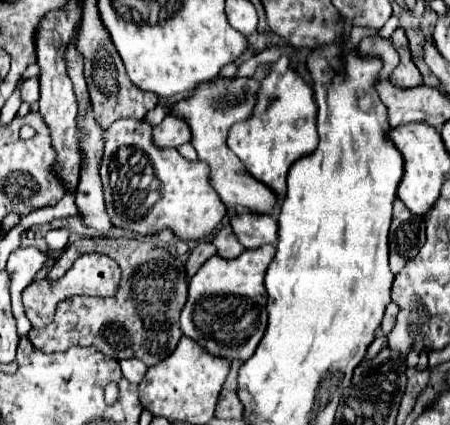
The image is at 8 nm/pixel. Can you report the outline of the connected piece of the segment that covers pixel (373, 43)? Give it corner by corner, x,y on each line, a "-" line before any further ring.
380,36
364,38
358,44
358,48
362,48
366,54
378,54
384,60
384,70
380,74
380,80
388,79
398,65
399,55
388,38
380,38

